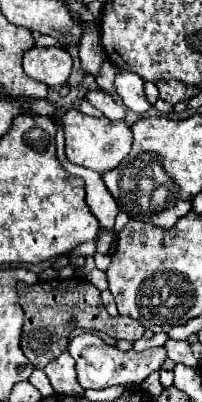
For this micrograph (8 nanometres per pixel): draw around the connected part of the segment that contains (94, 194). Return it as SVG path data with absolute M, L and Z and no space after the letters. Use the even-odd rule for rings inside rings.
M56 122L56 150L57 157L63 166L69 170L69 174L83 178L85 182L85 190L87 190L87 206L91 208L91 212L95 214L95 218L99 220L99 224L107 230L111 230L115 226L115 216L119 214L119 206L117 202L111 198L107 186L101 180L101 174L83 168L83 166L75 166L67 160L65 155L65 139L64 131L60 122Z

